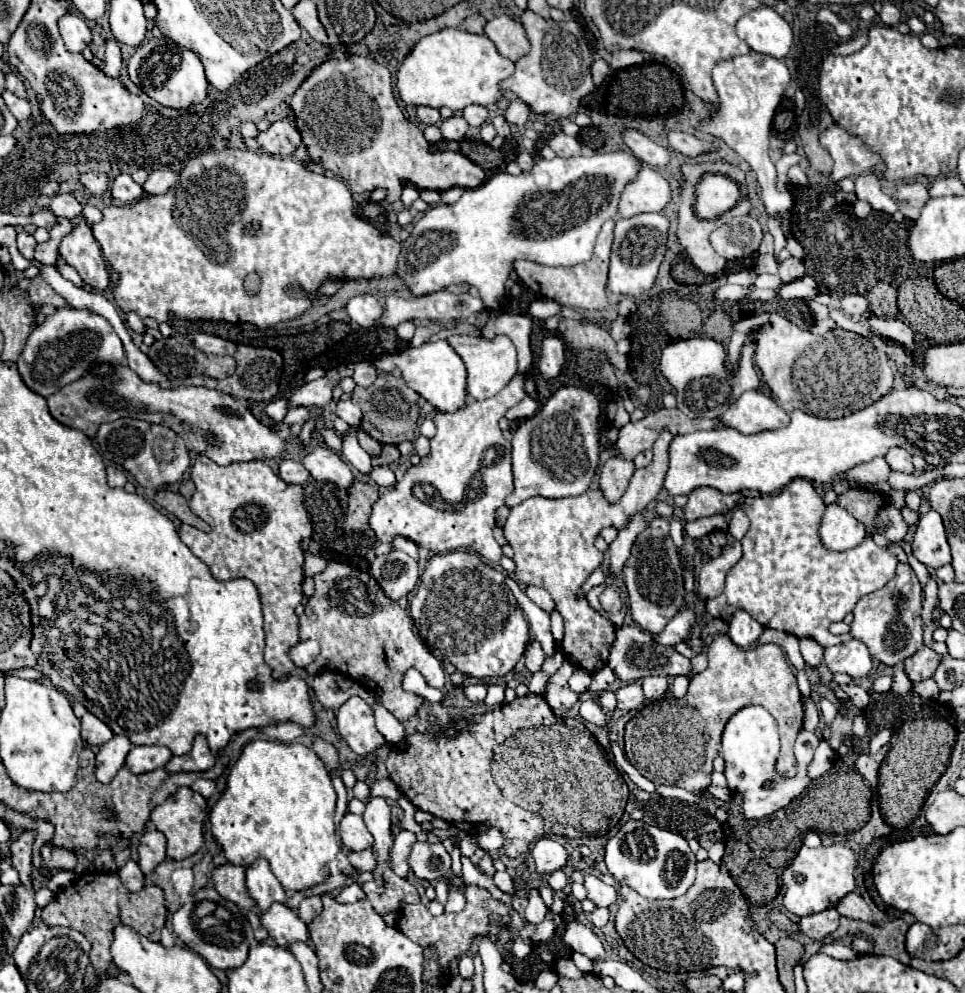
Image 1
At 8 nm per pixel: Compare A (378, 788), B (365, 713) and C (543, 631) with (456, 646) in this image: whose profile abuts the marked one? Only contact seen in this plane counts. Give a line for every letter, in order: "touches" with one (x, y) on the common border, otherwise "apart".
A: apart
B: apart
C: touches (518, 603)

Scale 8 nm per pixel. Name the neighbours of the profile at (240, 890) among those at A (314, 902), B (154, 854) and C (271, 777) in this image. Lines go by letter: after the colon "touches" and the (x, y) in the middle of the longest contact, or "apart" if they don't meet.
A: apart
B: apart
C: touches (236, 864)

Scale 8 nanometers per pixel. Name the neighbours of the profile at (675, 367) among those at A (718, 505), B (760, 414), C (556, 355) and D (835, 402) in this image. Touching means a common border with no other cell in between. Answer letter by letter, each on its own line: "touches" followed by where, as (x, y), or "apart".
A: apart
B: touches (738, 398)
C: apart
D: touches (726, 361)

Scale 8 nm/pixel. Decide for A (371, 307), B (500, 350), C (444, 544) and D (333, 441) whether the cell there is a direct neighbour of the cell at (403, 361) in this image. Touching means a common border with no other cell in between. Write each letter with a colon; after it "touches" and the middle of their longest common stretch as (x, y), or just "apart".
A: apart
B: touches (464, 366)
C: touches (456, 411)
D: apart

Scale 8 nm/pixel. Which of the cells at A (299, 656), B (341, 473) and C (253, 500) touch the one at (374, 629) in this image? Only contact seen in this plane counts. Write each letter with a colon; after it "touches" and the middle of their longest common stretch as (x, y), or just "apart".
A: touches (319, 649)
B: apart
C: touches (298, 629)

